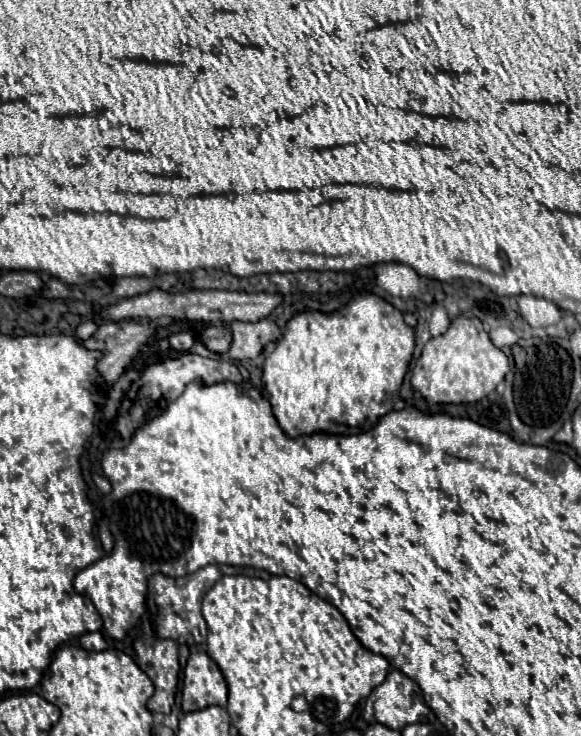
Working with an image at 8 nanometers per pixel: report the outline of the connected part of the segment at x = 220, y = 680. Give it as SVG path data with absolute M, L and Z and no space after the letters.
M195 652L185 666L183 712L195 712L211 704L227 704L227 682L207 652Z

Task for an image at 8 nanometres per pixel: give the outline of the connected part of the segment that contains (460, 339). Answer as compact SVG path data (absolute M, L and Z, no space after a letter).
M457 316L445 334L431 338L425 344L421 358L413 368L411 386L431 404L473 404L491 394L507 372L509 360L497 346L493 346L481 320Z

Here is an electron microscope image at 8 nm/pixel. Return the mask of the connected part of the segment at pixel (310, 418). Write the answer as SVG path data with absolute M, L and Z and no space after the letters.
M363 292L363 294L357 294L351 302L347 302L345 306L341 306L339 310L335 312L319 312L319 310L305 310L305 312L299 312L295 314L285 330L283 330L283 338L277 342L277 348L267 356L265 364L263 364L263 388L265 388L265 394L267 394L267 400L271 402L271 408L273 408L273 414L279 422L279 426L285 430L285 434L289 436L303 436L303 434L313 434L313 432L329 432L329 434L357 434L357 432L363 432L363 430L369 430L379 416L387 414L393 410L395 402L399 400L399 388L403 384L405 378L405 372L409 368L409 362L411 362L411 356L413 356L413 350L415 350L415 330L411 326L405 324L403 320L403 314L401 310L397 310L395 306L391 306L387 300L375 296L375 294L369 294L369 292Z

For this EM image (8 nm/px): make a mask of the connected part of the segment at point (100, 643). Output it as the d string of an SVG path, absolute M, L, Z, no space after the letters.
M87 632L87 634L83 634L79 638L79 644L83 648L87 648L87 650L103 650L103 648L109 646L105 636L103 636L103 632Z

